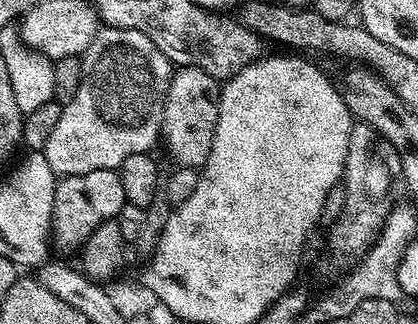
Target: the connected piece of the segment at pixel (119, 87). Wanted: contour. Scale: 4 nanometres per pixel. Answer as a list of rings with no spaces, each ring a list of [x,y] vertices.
[[[103,27],[86,47],[80,90],[62,104],[60,122],[44,149],[55,177],[117,169],[132,154],[150,152],[159,141],[162,97],[172,65],[163,52],[136,30]]]

